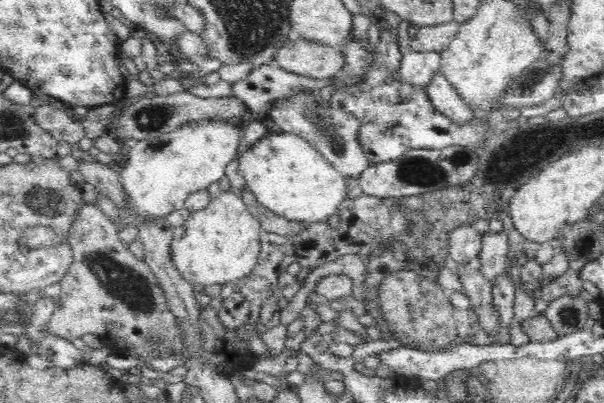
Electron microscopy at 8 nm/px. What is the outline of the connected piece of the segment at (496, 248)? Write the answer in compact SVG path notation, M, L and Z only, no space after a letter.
M488 232L482 237L482 242L479 268L486 281L494 283L497 277L508 272L509 237L505 232Z

